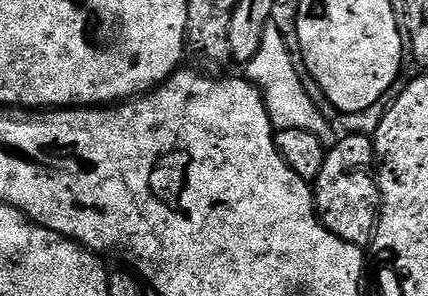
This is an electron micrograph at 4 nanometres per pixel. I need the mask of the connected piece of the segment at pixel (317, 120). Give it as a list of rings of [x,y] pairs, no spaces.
[[[272,23],[263,31],[263,43],[259,43],[259,51],[255,51],[255,59],[244,62],[243,76],[261,93],[263,103],[267,107],[267,115],[271,119],[274,130],[297,128],[298,131],[311,131],[311,135],[319,135],[321,142],[332,147],[339,140],[339,133],[333,130],[326,114],[311,101],[307,88],[303,87],[303,73],[297,69],[297,61],[291,51],[287,51],[287,43],[282,33]]]

